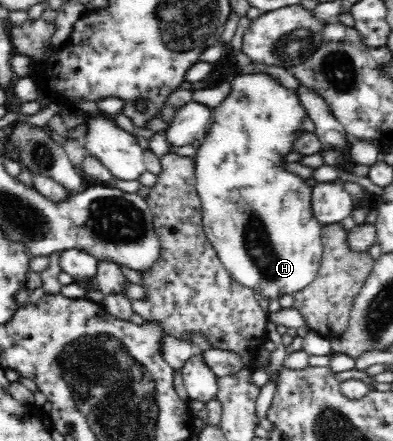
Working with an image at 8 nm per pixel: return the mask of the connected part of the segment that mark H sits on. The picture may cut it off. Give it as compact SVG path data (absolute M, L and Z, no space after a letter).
M266 74L244 75L243 77L234 77L230 93L218 107L214 108L211 117L212 123L209 125L207 135L202 141L203 145L196 151L195 155L195 186L197 194L201 199L202 219L204 231L210 240L210 243L217 251L217 257L225 267L225 271L232 276L237 284L244 285L254 291L257 298L266 299L272 302L282 295L296 296L302 292L304 287L308 287L314 281L317 271L323 258L323 244L321 243L321 227L323 226L312 213L311 208L311 189L312 187L306 183L302 177L296 177L292 173L288 173L282 168L282 163L286 163L285 158L292 153L293 140L292 133L302 127L302 119L306 115L305 109L302 107L299 98L296 98L292 92L284 88L280 88L270 76Z

